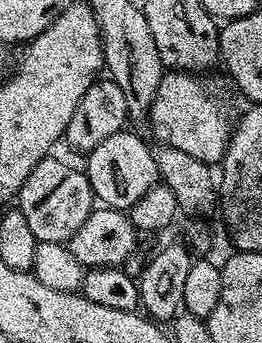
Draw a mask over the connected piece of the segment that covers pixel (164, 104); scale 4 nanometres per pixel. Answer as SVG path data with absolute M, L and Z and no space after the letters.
M166 71L159 82L159 90L155 90L155 102L151 102L148 127L158 136L161 144L169 144L175 150L183 150L192 157L201 159L210 166L220 165L221 159L229 145L231 135L231 120L225 113L225 108L213 97L213 92L204 84L204 79L198 78L191 72Z

